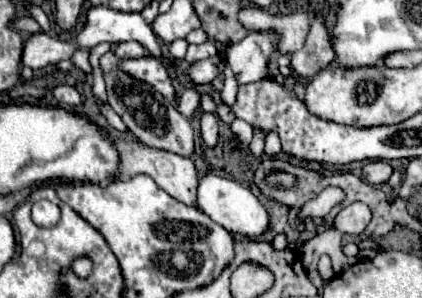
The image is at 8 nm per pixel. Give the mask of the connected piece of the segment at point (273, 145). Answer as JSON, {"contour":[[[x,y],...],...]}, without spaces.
{"contour":[[[269,134],[269,136],[265,138],[265,156],[267,156],[267,158],[277,158],[279,152],[281,152],[281,142],[277,140],[277,136]]]}

